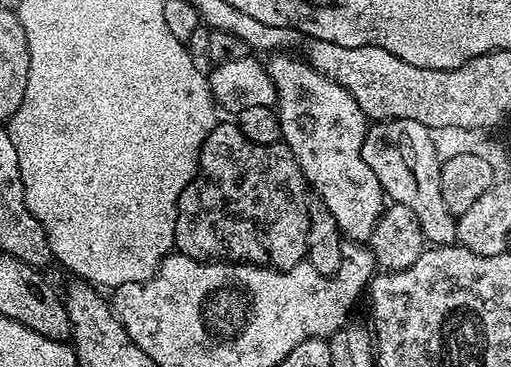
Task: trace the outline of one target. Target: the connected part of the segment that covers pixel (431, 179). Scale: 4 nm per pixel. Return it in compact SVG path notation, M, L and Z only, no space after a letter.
M373 121L368 127L368 135L362 148L362 158L370 164L370 172L378 176L378 184L386 191L392 202L401 202L418 216L422 224L425 243L432 246L454 246L456 240L457 215L446 208L442 200L440 183L440 162L432 146L404 146L408 142L409 127L403 122Z

